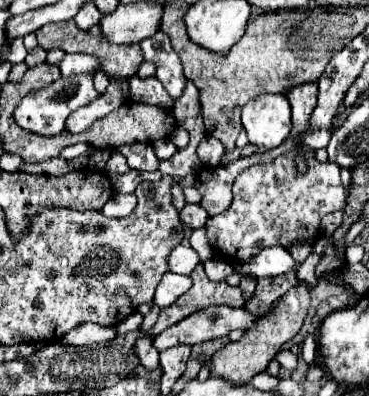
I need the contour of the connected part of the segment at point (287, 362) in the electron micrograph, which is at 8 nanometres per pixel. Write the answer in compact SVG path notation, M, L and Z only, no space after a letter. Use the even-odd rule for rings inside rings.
M281 351L275 359L281 363L281 367L285 367L285 369L289 369L289 371L295 371L295 367L297 367L297 363L299 363L299 357L293 355L291 351Z

